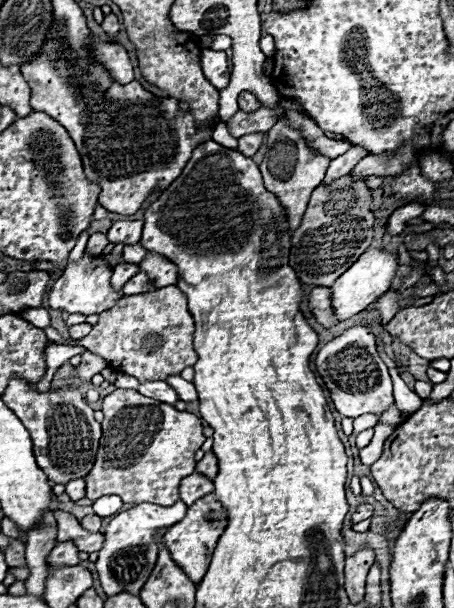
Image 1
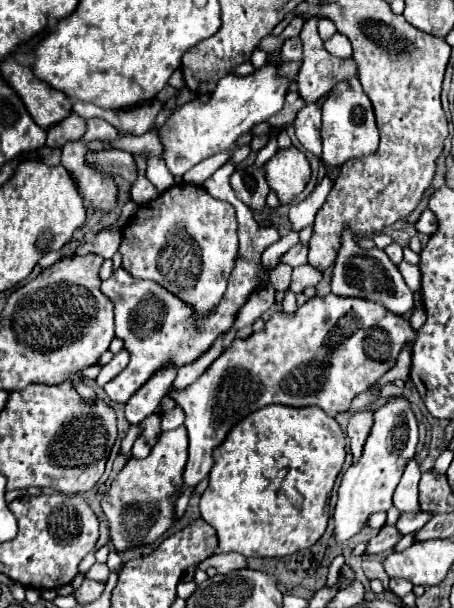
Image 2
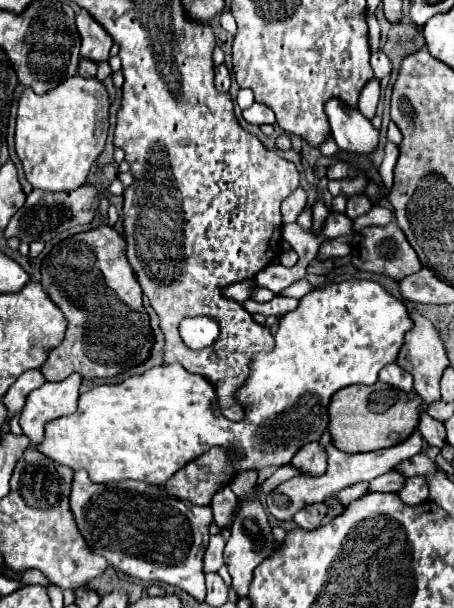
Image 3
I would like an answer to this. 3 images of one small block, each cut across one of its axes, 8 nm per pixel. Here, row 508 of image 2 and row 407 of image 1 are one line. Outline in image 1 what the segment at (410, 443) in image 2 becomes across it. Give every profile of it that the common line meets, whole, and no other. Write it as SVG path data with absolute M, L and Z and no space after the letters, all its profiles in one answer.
M354 324L344 334L326 342L316 354L316 372L322 376L326 388L330 390L330 398L334 408L348 418L358 418L368 412L386 412L392 404L392 380L386 364L380 360L376 352L372 328L364 324Z

